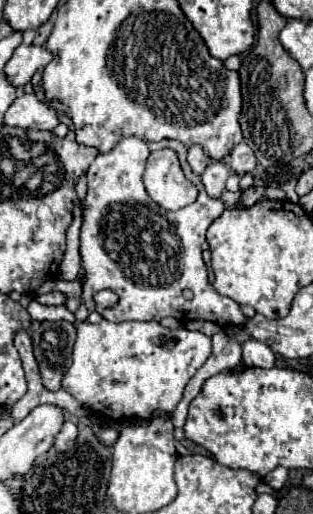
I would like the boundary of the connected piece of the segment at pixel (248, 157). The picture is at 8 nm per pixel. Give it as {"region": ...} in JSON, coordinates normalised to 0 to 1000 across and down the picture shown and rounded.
{"region":[[[767,278],[767,282],[754,282],[741,290],[741,298],[735,298],[735,329],[741,329],[741,337],[786,340],[786,337],[805,337],[818,321],[824,321],[818,302],[786,278]]]}

